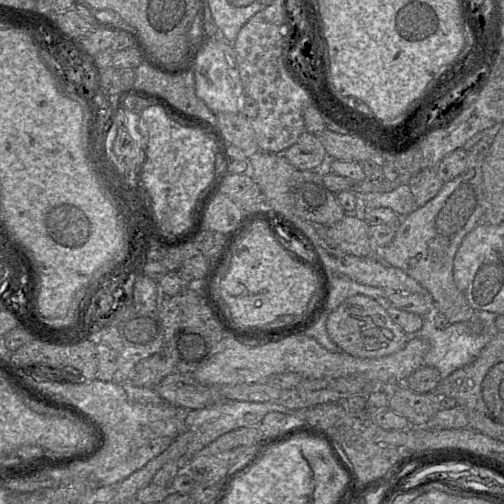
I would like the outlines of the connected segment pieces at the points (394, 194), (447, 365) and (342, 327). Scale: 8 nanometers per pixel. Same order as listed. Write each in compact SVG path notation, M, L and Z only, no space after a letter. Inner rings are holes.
M403 184L391 192L368 193L360 197L360 203L361 208L390 208L401 218L418 208L408 184Z
M487 311L478 312L478 324L457 322L450 324L445 329L438 329L433 323L433 314L424 317L421 329L416 335L428 340L430 350L423 359L423 365L436 368L441 379L448 377L455 370L472 363L481 353L483 348L491 341L498 331L494 326L494 321L498 314L491 314Z
M361 294L349 297L329 315L327 332L341 352L357 358L391 355L401 350L410 338L391 319L385 302Z

